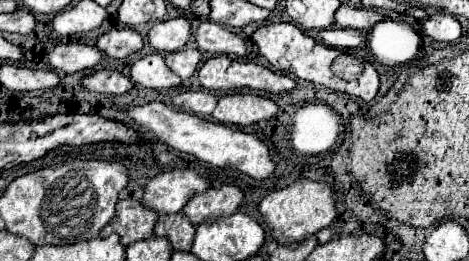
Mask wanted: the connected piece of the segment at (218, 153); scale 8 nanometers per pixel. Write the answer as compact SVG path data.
M157 101L147 103L143 107L131 107L129 117L137 125L141 125L143 129L149 129L155 137L163 139L169 147L189 153L189 155L195 155L197 159L201 159L213 167L237 169L255 181L269 179L275 173L275 163L269 155L267 145L261 139L257 139L257 135L253 135L253 133L235 131L235 129L225 127L221 123L205 121L205 119L199 119L197 115L191 115L191 113L175 111L175 109L171 109L163 103L157 103Z

